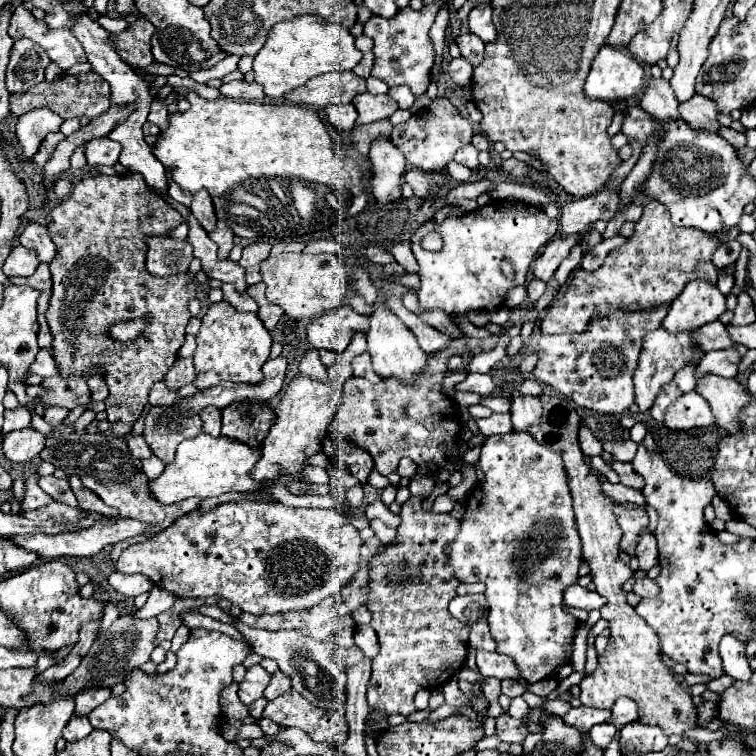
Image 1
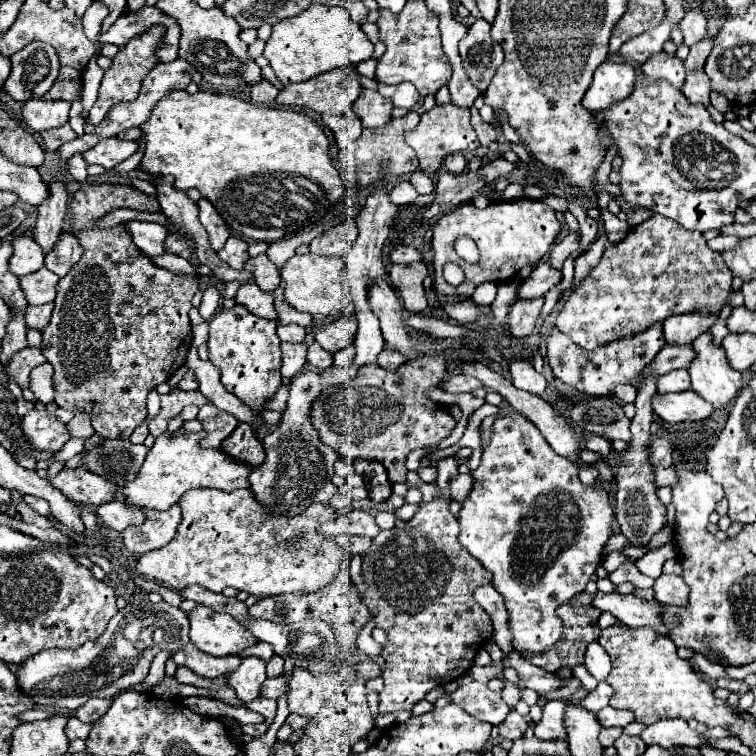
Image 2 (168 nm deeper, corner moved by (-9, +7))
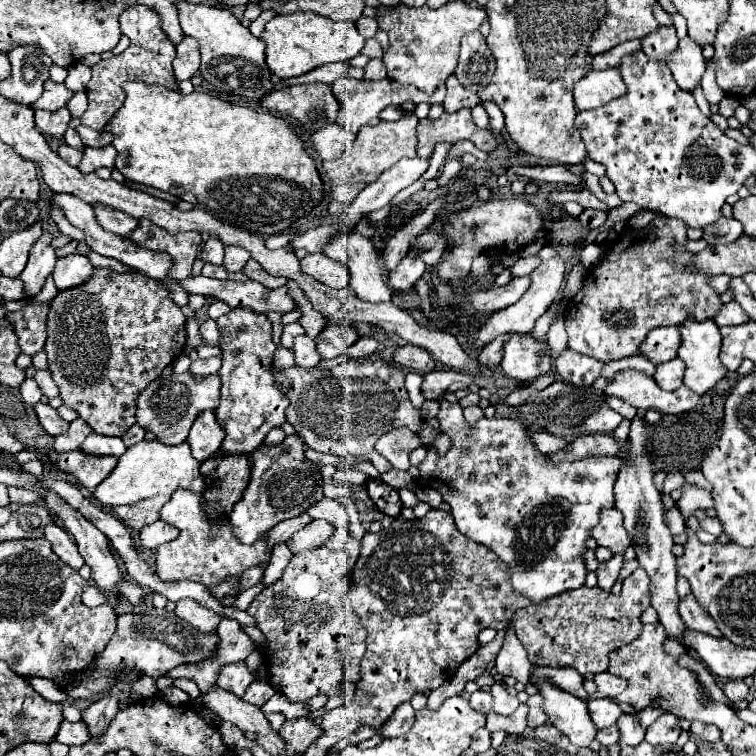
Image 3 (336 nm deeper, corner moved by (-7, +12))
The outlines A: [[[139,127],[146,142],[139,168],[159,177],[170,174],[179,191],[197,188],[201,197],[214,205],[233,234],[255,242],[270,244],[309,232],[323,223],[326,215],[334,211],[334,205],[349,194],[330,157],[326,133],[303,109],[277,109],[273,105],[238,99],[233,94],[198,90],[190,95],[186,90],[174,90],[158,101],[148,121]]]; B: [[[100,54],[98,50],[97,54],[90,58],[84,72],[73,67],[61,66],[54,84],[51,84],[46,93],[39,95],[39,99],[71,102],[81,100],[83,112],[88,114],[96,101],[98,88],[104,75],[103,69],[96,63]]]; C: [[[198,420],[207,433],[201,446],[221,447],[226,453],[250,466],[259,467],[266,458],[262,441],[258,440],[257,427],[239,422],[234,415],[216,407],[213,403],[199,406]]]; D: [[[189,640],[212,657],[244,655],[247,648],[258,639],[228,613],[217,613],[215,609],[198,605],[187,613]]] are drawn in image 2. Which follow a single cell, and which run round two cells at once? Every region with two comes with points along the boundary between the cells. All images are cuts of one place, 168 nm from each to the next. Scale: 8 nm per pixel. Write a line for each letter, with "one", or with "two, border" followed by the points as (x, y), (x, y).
A: one
B: two, border (82, 71), (82, 85), (81, 99)
C: two, border (239, 422), (220, 444), (221, 446)
D: one

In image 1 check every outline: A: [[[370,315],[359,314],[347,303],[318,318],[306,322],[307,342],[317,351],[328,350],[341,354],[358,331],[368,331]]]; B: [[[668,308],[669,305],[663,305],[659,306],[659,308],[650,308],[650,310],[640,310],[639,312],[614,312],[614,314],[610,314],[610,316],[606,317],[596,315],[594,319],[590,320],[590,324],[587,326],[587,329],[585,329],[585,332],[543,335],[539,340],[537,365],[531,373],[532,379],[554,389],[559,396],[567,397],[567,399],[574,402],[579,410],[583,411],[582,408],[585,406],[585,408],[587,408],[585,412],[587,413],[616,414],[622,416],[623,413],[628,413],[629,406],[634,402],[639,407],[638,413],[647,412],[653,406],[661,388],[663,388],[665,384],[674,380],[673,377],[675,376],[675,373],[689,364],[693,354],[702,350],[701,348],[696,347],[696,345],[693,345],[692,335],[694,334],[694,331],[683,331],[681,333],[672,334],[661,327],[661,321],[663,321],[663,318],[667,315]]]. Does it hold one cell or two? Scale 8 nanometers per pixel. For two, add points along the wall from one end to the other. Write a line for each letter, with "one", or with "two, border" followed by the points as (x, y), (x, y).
A: one
B: two, border (660, 327), (648, 330), (642, 339), (637, 364), (632, 376), (634, 401)

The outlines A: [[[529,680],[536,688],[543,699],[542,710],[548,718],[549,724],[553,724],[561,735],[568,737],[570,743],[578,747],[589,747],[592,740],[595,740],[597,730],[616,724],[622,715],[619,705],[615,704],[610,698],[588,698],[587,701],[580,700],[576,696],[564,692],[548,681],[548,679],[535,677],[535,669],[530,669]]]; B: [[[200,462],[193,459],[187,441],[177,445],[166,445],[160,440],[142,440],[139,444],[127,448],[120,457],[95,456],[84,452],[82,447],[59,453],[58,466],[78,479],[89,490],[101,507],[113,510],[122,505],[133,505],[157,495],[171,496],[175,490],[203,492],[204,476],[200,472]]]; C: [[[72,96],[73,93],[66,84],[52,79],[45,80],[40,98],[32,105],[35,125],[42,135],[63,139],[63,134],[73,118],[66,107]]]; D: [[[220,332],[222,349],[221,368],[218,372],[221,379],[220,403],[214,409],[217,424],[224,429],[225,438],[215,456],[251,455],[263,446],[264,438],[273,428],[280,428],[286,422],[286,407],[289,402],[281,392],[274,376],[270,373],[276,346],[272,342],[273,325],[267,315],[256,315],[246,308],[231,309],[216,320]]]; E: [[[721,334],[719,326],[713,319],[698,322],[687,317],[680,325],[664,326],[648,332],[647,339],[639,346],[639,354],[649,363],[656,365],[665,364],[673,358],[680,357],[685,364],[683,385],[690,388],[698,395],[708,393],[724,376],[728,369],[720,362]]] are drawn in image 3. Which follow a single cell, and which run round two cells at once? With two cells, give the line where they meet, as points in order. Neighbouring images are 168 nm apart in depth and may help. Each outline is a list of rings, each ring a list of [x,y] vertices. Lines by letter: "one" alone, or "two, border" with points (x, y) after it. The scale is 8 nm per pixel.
A: two, border (587, 701), (586, 707), (589, 718), (597, 729)
B: two, border (117, 458), (115, 466), (110, 473), (92, 492)
C: two, border (65, 107), (58, 107), (53, 111), (41, 108), (34, 109)
D: one
E: two, border (679, 325), (680, 340), (676, 349), (677, 356)

